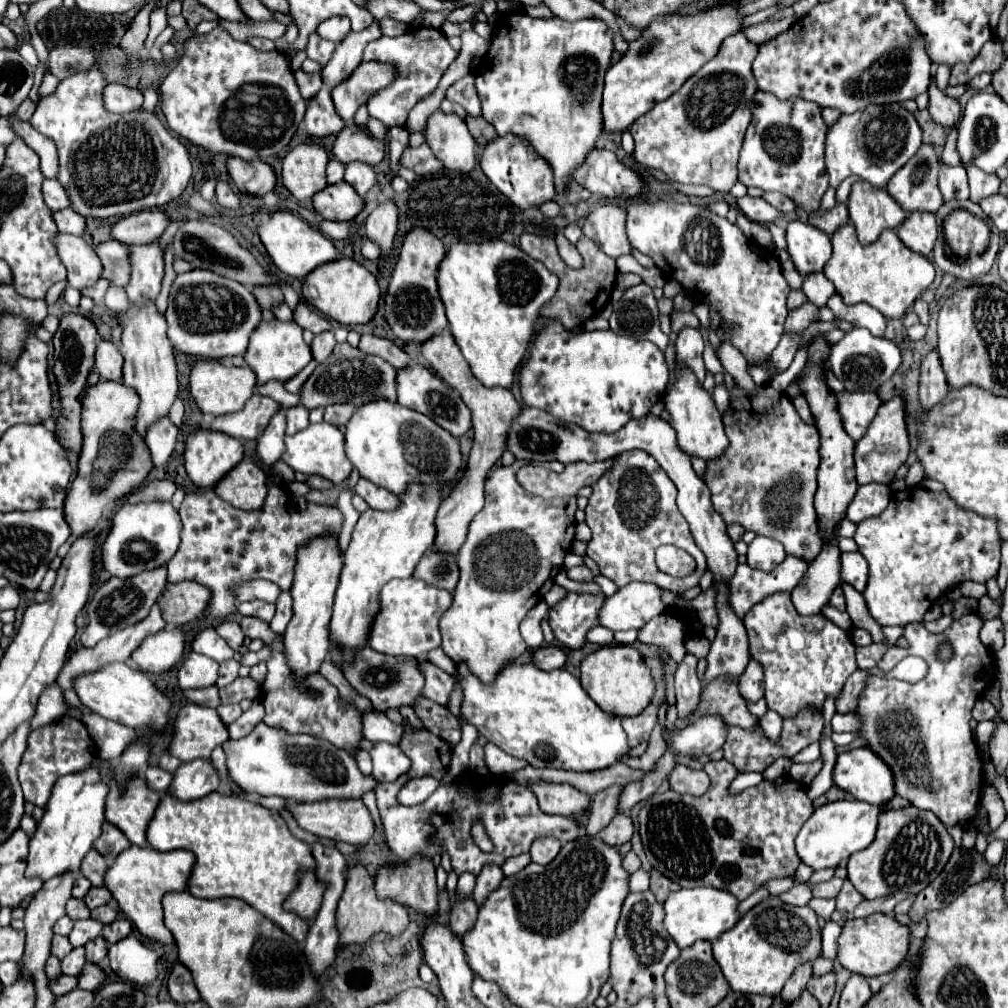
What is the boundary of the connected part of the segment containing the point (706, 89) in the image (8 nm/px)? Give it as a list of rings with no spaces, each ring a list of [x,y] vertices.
[[[743,31],[729,35],[719,53],[691,75],[679,91],[659,101],[629,127],[635,139],[633,157],[641,165],[659,167],[673,181],[707,185],[717,193],[727,193],[737,183],[737,157],[745,129],[751,123],[749,103],[757,91],[751,73],[755,55],[757,45]]]

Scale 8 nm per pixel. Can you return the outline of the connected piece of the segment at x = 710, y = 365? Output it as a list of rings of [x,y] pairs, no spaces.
[[[706,342],[706,346],[703,352],[703,361],[707,371],[713,374],[724,372],[724,368],[709,342]]]

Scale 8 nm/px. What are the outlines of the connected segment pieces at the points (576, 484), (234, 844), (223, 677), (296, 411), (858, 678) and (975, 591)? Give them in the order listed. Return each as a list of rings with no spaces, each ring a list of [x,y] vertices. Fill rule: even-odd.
[[[613,459],[601,463],[571,463],[565,465],[563,473],[553,473],[539,465],[527,465],[517,473],[517,479],[529,493],[535,493],[543,499],[575,497],[583,485],[593,485],[597,477],[611,467],[611,463]]]
[[[209,793],[207,797],[189,803],[165,795],[161,799],[161,807],[157,807],[157,815],[153,817],[155,819],[147,827],[147,841],[153,849],[189,849],[195,853],[197,865],[187,885],[195,897],[245,899],[251,907],[289,933],[297,943],[305,941],[309,921],[283,909],[283,903],[299,883],[297,873],[315,869],[317,861],[311,855],[311,847],[289,831],[285,819],[277,811],[221,793]]]
[[[229,659],[229,661],[223,661],[221,667],[219,667],[219,679],[217,679],[217,687],[225,687],[229,685],[231,681],[237,679],[237,671],[239,671],[239,663],[235,659]]]
[[[301,405],[287,409],[287,435],[293,435],[309,425],[309,411]]]
[[[857,669],[845,683],[845,687],[841,689],[841,693],[837,695],[837,701],[835,701],[835,711],[837,713],[849,713],[857,707],[857,699],[865,687],[865,679],[867,679],[867,673]]]
[[[965,581],[959,587],[963,596],[975,599],[979,599],[987,593],[986,585],[983,583]]]

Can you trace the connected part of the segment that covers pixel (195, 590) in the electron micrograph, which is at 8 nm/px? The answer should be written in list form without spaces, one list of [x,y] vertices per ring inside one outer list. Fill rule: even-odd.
[[[183,581],[167,585],[165,593],[159,597],[159,607],[169,625],[183,625],[203,617],[209,601],[211,591],[207,587],[195,581]]]

